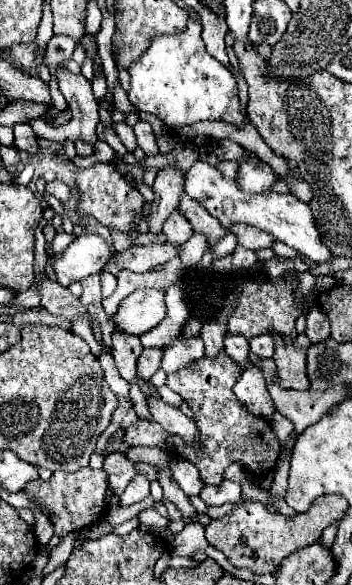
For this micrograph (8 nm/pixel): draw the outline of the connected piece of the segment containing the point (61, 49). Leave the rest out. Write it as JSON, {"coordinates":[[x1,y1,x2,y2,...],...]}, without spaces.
{"coordinates":[[55,35,47,43,47,63,49,65,59,65,61,61,69,59,77,47,77,41,67,37,67,35]]}

